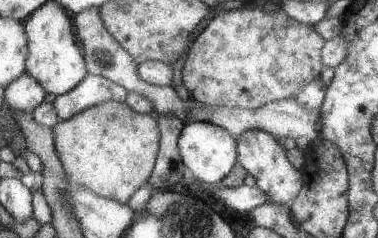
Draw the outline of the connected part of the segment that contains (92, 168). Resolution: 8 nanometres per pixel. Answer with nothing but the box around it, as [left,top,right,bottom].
[52,101,159,203]

